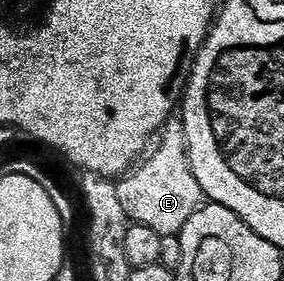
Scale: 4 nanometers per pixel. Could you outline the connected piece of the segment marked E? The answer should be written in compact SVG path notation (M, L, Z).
M183 117L169 118L164 123L159 138L156 151L154 146L143 161L133 165L128 173L116 182L116 191L118 200L122 200L122 212L126 212L129 223L154 228L154 232L166 237L171 234L179 235L186 220L190 220L190 216L194 216L194 212L205 205L206 199L188 163Z

